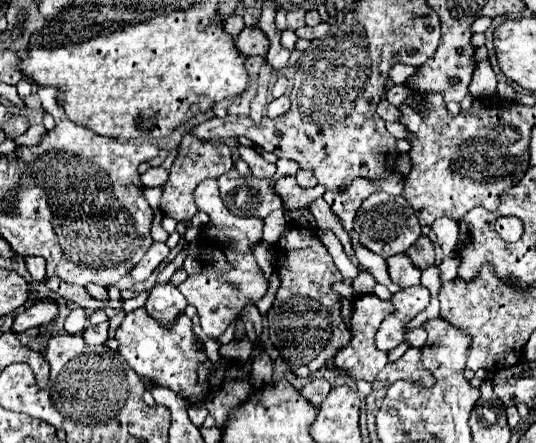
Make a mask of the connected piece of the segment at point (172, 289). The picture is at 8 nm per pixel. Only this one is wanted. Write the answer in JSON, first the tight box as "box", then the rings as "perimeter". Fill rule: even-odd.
{"box":[146,281,186,327],"perimeter":[[[170,281],[156,285],[146,301],[146,311],[152,317],[156,317],[164,327],[170,327],[172,321],[184,311],[184,307],[186,307],[184,295]]]}

